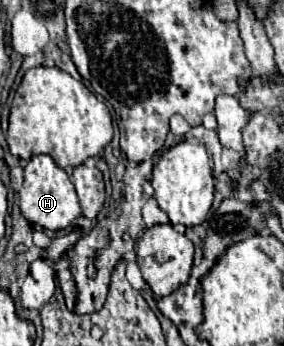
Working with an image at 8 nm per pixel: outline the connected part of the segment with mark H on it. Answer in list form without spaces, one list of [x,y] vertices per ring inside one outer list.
[[[35,155],[27,163],[25,181],[19,189],[19,209],[29,223],[37,223],[49,231],[61,231],[81,215],[79,199],[67,171],[57,167],[57,163],[49,155]]]

